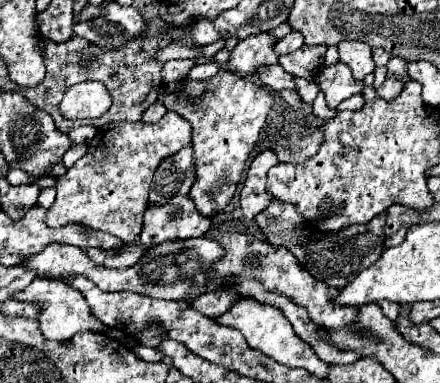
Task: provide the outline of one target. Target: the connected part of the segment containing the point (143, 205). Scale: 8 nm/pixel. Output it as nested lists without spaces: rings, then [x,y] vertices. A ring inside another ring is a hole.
[[[165,112],[165,116],[155,124],[113,122],[113,124],[103,126],[97,132],[97,136],[89,142],[87,154],[73,168],[69,168],[61,180],[57,180],[57,184],[55,184],[57,198],[55,198],[53,206],[47,210],[47,220],[45,220],[47,226],[61,228],[67,224],[85,224],[93,230],[109,232],[109,234],[117,236],[119,240],[123,240],[125,244],[135,242],[143,228],[143,214],[149,206],[147,198],[149,198],[149,188],[151,188],[155,170],[167,156],[173,156],[189,142],[191,142],[191,124],[177,112]]]

